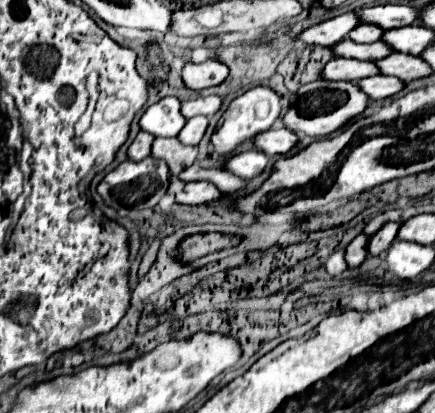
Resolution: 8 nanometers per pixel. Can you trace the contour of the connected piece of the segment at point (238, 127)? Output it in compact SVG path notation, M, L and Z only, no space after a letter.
M254 86L254 88L250 88L242 96L234 98L230 102L228 110L218 120L218 124L214 128L214 134L212 134L214 150L218 154L232 152L238 144L242 144L246 140L252 140L258 132L268 130L278 116L280 116L280 100L278 100L278 94L272 88L268 88L268 86Z

